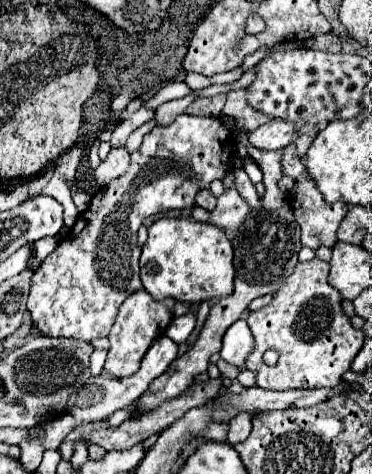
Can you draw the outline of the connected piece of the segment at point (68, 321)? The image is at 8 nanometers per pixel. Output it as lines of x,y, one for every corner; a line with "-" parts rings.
178,116
168,128
156,126
146,136
142,146
130,154
128,174
110,182
106,190
98,190
92,196
92,202
86,212
82,212
72,226
70,234
58,242
56,250
42,262
42,266
34,272
32,288
28,296
28,310
32,314
32,324
46,336
66,336
78,340
92,340
106,336
114,318
118,314
120,304
138,290
140,284
140,248
136,244
136,232
142,222
158,212
174,210
174,208
192,208
196,194
204,188
210,188
214,180
222,180
230,170
230,160
234,158
234,144
230,138
230,130
218,120
208,116

